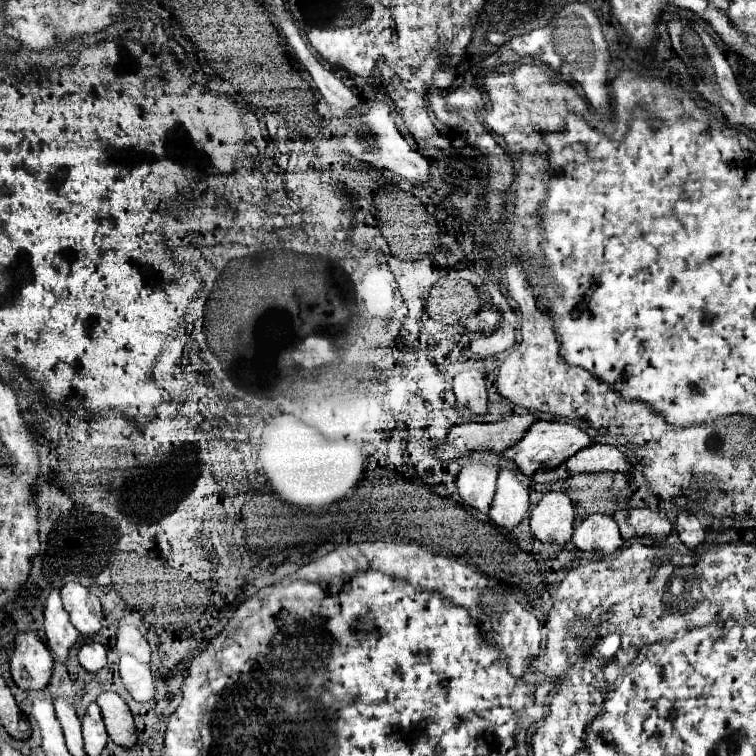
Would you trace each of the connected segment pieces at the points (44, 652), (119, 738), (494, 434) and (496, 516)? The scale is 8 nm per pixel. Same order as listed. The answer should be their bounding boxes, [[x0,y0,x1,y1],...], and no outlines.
[[11,632,53,690],[95,692,137,748],[437,414,537,460],[489,466,529,528]]

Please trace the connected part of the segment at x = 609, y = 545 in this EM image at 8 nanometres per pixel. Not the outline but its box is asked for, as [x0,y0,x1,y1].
[571,514,623,554]

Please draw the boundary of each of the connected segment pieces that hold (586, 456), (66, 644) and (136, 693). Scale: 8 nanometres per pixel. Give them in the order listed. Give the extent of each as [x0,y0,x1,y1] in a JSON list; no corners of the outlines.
[[533,444,631,484],[45,588,79,662],[119,654,155,702]]

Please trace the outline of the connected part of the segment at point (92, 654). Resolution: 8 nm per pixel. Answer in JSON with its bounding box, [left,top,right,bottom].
[79,642,107,672]

